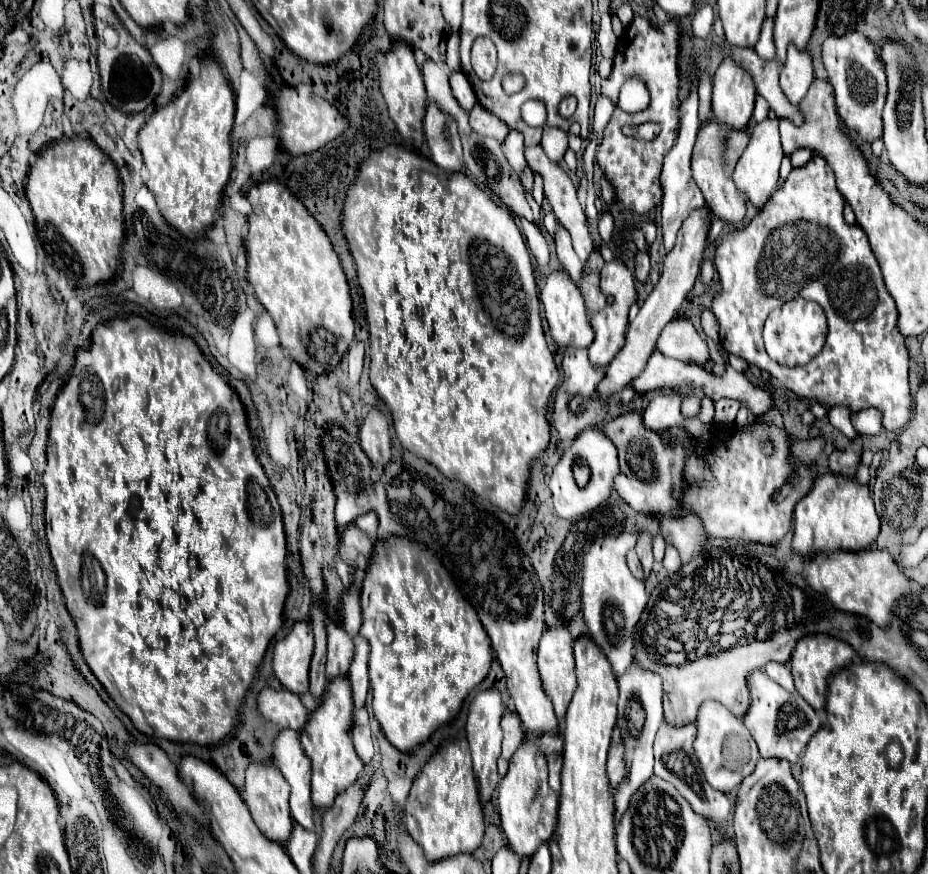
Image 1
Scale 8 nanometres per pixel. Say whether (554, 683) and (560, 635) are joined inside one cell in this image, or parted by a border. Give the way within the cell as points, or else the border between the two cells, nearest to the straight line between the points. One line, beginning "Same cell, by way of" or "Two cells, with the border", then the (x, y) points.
Same cell, by way of (556, 658)

